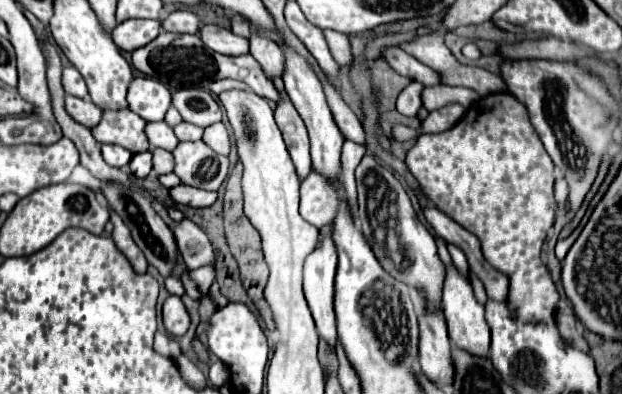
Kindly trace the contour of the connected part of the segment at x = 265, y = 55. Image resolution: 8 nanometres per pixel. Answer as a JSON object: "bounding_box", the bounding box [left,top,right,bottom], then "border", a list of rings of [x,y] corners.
{"bounding_box":[251,27,283,79],"border":[[[255,27],[251,29],[251,55],[259,61],[263,71],[267,71],[269,79],[273,75],[281,75],[283,53],[279,51],[279,47],[271,39],[259,35],[259,31],[255,31]]]}

